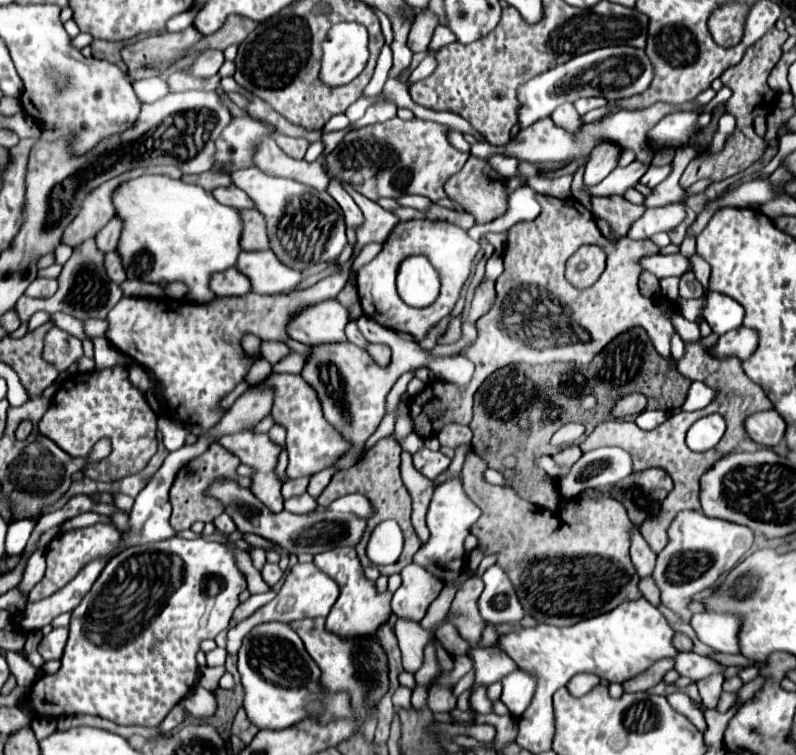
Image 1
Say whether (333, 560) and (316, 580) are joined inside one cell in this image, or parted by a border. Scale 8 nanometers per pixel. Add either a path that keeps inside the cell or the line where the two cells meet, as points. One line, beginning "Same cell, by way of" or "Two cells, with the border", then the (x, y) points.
Two cells, with the border (313, 562), (322, 573), (329, 575), (330, 579), (333, 579), (338, 584), (338, 599), (336, 599), (328, 617), (325, 618)

